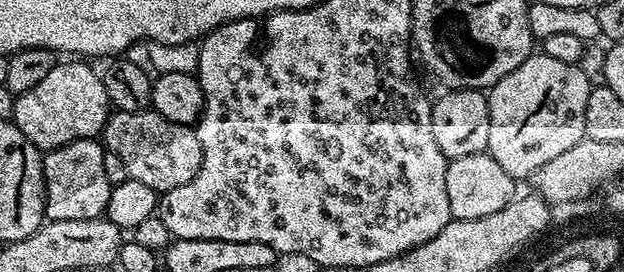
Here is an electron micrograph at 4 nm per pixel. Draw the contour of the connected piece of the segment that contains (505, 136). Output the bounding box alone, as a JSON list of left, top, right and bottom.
[486,52,591,178]

